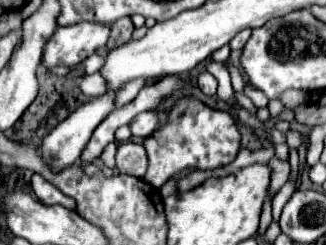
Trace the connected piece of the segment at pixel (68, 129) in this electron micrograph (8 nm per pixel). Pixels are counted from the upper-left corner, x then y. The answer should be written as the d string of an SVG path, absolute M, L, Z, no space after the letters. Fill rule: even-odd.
M106 90L106 94L92 98L88 102L84 102L82 106L78 106L64 122L60 122L42 142L42 156L44 160L48 160L52 164L52 168L60 170L60 168L68 168L70 164L74 164L76 160L80 160L80 154L84 152L90 136L94 134L94 130L98 128L98 124L116 108L116 96L118 90Z

